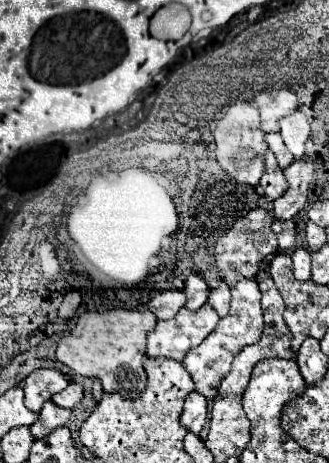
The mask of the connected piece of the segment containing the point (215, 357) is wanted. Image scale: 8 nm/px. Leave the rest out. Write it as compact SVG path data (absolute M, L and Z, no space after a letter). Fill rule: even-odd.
M242 279L236 283L236 287L232 289L232 301L230 301L228 313L232 315L222 317L216 329L202 341L202 345L198 345L196 349L190 349L182 361L182 365L186 367L186 371L194 381L194 391L204 395L206 399L216 397L218 385L224 379L224 375L230 371L232 359L240 353L240 349L256 343L262 335L264 321L262 321L262 307L260 307L260 289L254 279Z

